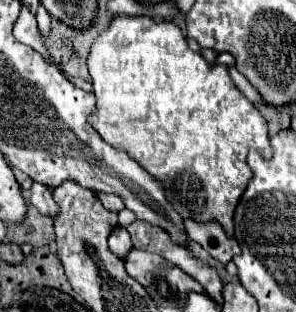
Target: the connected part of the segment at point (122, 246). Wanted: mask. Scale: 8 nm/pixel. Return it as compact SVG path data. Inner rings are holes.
M115 228L111 234L109 234L109 250L123 258L127 256L127 252L131 250L131 240L129 240L129 232L123 230L123 228Z

